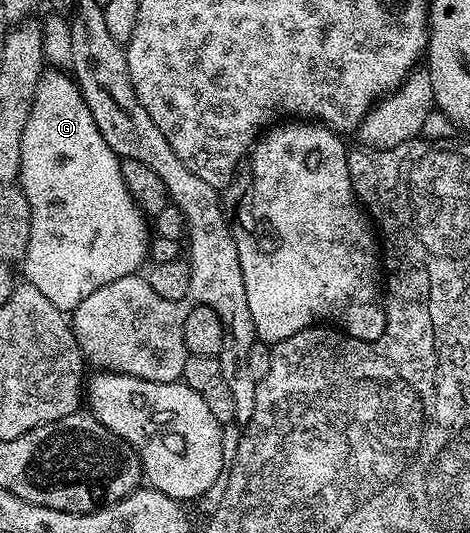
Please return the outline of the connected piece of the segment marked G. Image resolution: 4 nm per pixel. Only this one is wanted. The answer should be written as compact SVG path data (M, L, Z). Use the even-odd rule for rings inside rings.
M46 70L41 74L35 102L23 128L19 187L31 206L31 234L23 257L24 279L59 311L72 313L87 294L95 294L107 282L134 275L137 267L146 263L151 243L151 228L145 225L147 217L131 198L123 182L121 160L103 142L81 87L68 71Z

